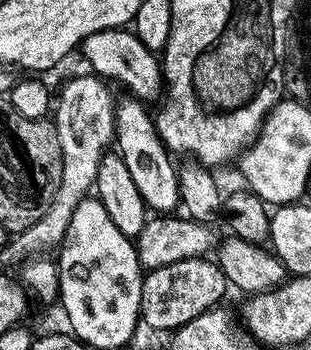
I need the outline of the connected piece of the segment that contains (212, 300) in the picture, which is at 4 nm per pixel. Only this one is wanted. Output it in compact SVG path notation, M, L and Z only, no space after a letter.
M207 257L173 261L173 265L161 265L144 274L139 313L142 322L148 323L153 330L174 333L189 321L201 317L201 313L220 306L226 291L229 291L229 284L218 262Z

